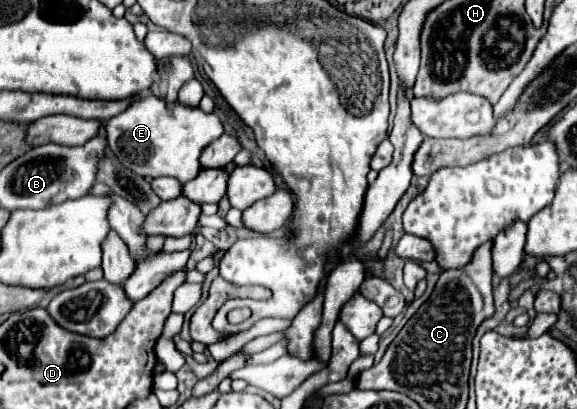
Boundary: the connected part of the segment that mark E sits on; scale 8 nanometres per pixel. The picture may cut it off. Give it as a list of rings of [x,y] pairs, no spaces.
[[[149,92],[113,116],[105,128],[109,148],[123,166],[141,176],[171,176],[179,182],[187,182],[199,174],[201,150],[223,134],[223,124],[215,114],[205,114],[201,108],[179,102],[169,104]]]

